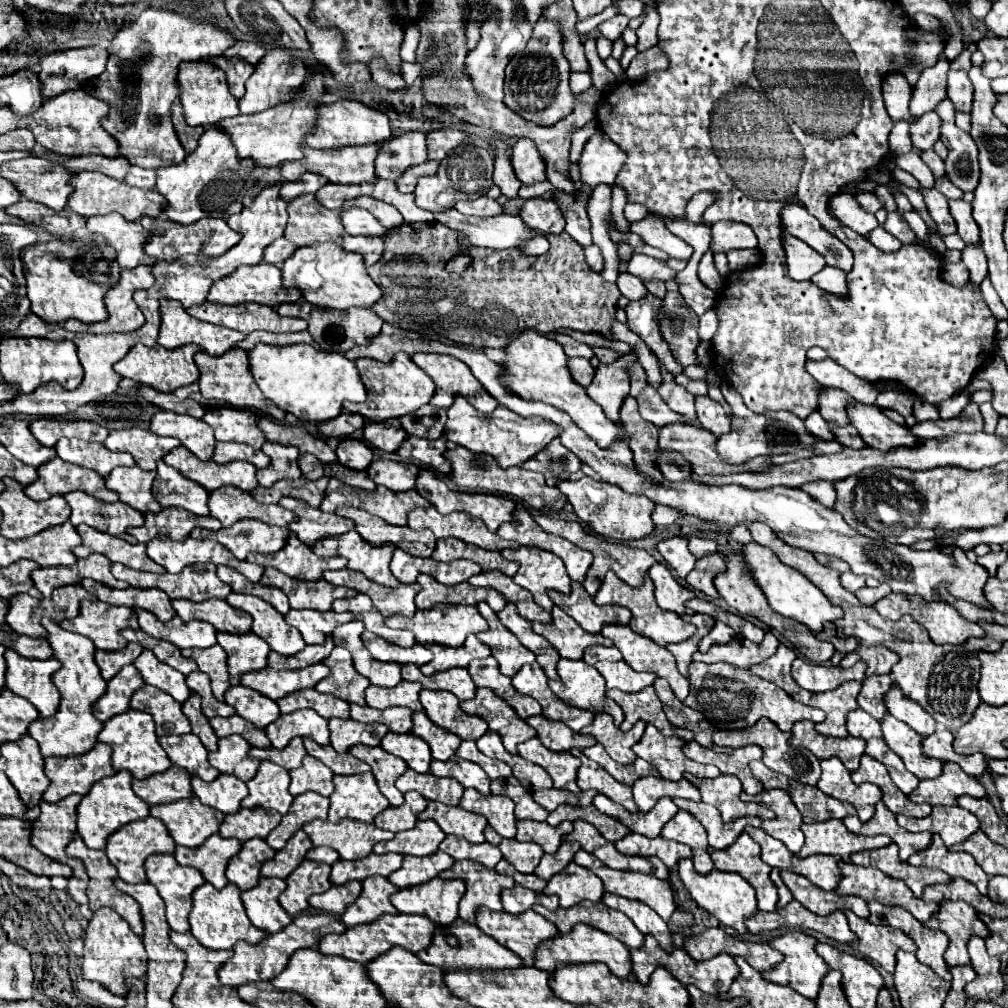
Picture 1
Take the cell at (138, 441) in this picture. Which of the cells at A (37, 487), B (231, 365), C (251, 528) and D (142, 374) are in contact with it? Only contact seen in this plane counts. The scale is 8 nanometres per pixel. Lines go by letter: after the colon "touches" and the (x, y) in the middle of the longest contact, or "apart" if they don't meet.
A: apart
B: apart
C: apart
D: apart

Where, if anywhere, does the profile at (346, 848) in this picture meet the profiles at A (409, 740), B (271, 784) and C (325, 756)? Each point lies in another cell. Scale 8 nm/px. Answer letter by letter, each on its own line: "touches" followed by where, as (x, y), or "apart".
A: apart
B: apart
C: apart

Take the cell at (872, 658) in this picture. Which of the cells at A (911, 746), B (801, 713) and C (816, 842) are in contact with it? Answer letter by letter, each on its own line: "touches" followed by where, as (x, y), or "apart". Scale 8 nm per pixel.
A: apart
B: apart
C: apart

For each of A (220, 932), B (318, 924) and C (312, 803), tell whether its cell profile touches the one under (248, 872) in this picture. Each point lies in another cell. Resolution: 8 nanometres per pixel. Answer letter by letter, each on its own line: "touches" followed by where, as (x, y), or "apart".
A: touches (236, 885)
B: apart
C: touches (269, 845)

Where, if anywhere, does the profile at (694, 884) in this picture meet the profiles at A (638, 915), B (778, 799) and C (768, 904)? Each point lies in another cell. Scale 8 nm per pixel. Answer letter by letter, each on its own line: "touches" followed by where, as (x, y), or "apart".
A: apart
B: apart
C: touches (744, 879)

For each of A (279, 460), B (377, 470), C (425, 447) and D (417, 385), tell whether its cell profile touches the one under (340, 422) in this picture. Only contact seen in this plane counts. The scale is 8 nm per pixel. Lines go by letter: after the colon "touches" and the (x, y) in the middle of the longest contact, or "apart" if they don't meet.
A: apart
B: apart
C: apart
D: touches (355, 413)

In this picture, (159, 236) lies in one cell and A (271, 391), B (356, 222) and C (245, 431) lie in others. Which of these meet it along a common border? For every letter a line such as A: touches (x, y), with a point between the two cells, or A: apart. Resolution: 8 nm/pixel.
A: apart
B: apart
C: apart

